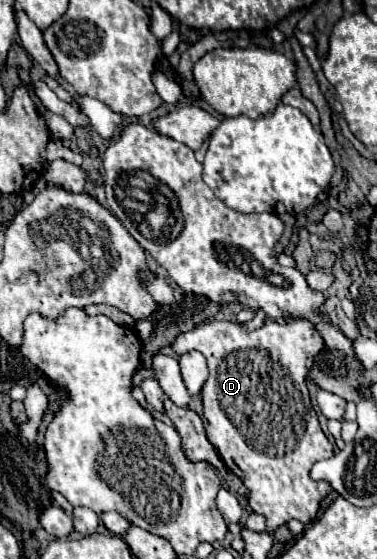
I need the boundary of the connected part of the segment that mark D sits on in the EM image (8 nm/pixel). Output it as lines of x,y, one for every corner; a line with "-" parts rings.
292,319
286,323
266,321
260,329
248,331
242,323
210,321
188,333
182,333
174,341
174,351
200,351
208,359
210,377
202,391
206,437
220,453
226,467
242,479
248,489
248,503
254,513
266,517
268,533
274,533
290,519
298,519
308,525
316,519
320,501
330,493
330,483
314,481
310,469
316,461
334,455
334,447
320,429
316,411
312,409
306,379
314,365
314,357
322,351
324,341
308,319

